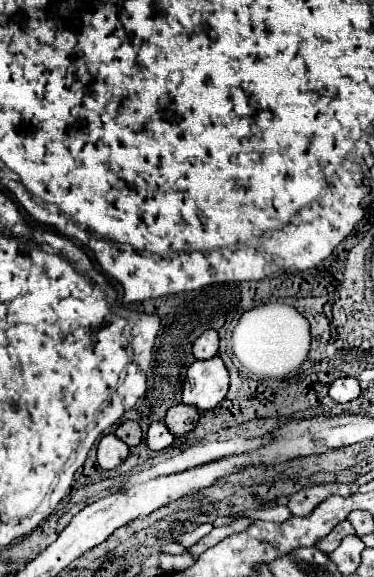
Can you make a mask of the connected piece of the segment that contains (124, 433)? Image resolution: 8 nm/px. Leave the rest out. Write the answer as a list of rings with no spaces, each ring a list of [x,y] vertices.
[[[125,421],[125,423],[121,423],[121,425],[117,427],[115,435],[117,435],[123,443],[127,443],[129,447],[135,447],[135,445],[141,443],[141,427],[139,427],[139,423],[135,423],[135,421]]]

